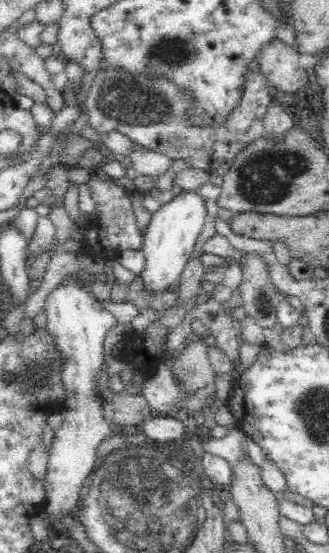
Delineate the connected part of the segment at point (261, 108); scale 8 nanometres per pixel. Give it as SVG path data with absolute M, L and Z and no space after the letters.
M117 69L101 70L91 77L91 86L87 90L87 96L84 100L88 116L87 124L99 136L110 130L117 130L137 145L167 155L171 160L185 158L190 166L204 170L209 175L217 172L217 174L223 176L229 170L235 154L243 150L244 146L253 142L255 138L259 138L265 133L264 116L269 104L272 102L271 93L275 91L275 86L271 85L261 72L248 72L245 79L245 90L241 100L238 106L234 108L231 116L225 121L225 124L223 126L197 127L197 125L189 125L189 119L187 119L189 108L191 108L191 101L187 99L187 93L179 91L171 81L157 79L157 77L151 79L151 77L141 75L141 73L131 75L123 73L123 71L117 71Z

